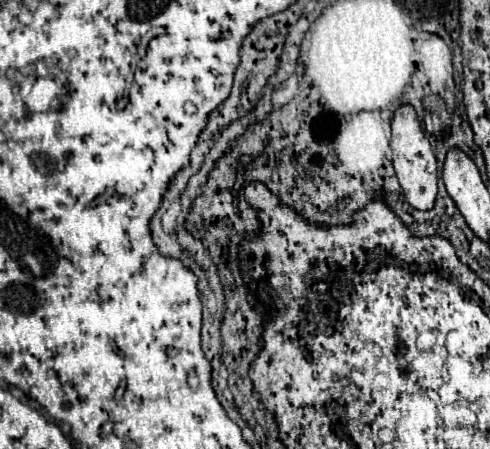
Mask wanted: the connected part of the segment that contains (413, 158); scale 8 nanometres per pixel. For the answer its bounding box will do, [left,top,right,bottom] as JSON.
[392,106,438,212]

